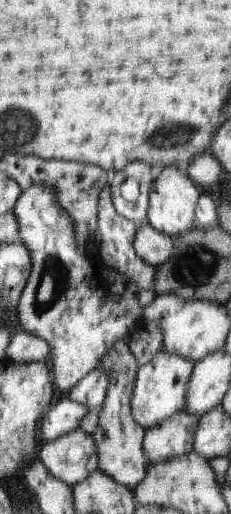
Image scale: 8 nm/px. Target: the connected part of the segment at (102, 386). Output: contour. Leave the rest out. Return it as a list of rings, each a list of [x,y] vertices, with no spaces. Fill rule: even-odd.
[[[92,369],[66,392],[65,397],[86,405],[90,410],[104,402],[108,387],[109,374],[102,369]]]

